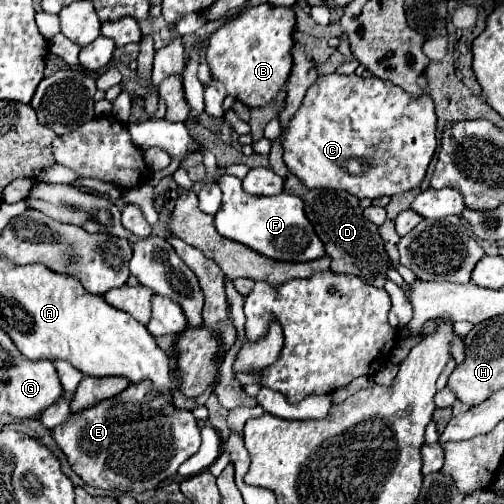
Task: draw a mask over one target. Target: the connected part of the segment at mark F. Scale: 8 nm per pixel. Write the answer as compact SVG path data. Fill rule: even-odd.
M228 174L214 180L222 190L222 206L214 218L216 230L222 236L244 244L258 254L284 262L308 262L326 256L320 238L304 214L304 202L300 202L300 198L288 192L280 192L276 196L250 196L242 190L242 182L238 178Z

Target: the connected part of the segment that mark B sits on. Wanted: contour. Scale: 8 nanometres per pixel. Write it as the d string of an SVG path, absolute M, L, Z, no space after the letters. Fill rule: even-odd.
M270 2L240 10L234 18L212 32L206 60L212 76L224 82L226 92L248 108L266 106L290 78L296 12Z

